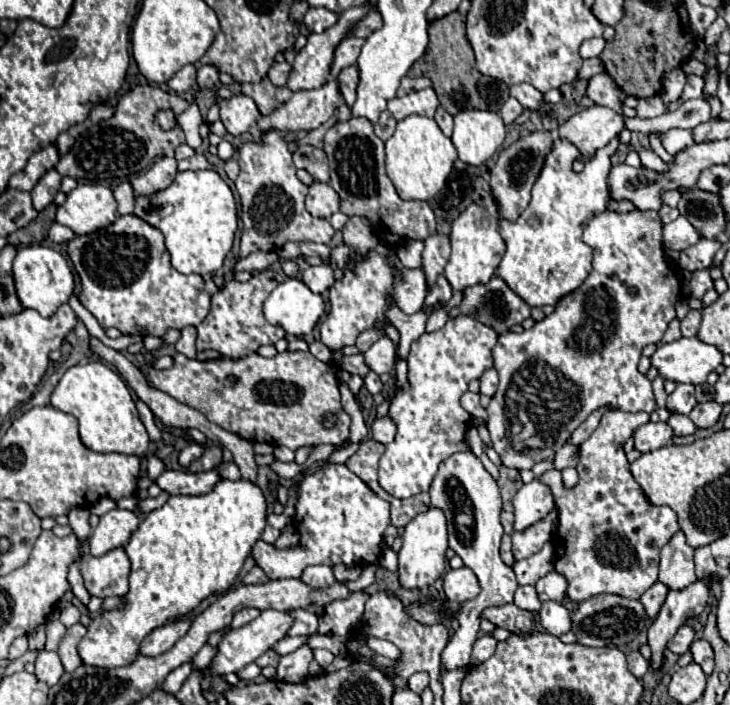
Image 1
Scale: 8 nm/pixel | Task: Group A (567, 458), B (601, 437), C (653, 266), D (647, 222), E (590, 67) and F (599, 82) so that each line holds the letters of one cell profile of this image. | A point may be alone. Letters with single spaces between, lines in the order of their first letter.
A
B
C D
E
F

